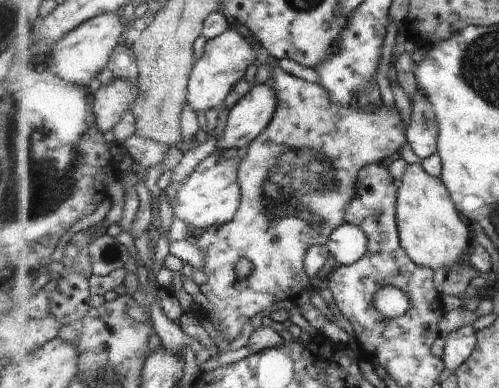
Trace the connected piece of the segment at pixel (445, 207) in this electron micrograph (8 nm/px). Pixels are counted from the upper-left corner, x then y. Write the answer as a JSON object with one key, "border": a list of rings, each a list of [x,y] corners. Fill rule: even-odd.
{"border":[[[423,162],[406,166],[406,174],[400,182],[398,190],[397,221],[400,228],[401,240],[404,249],[420,267],[429,267],[434,270],[448,266],[454,268],[460,260],[470,255],[474,247],[474,226],[459,212],[458,206],[452,199],[452,194],[441,178],[430,176],[424,169]]]}

